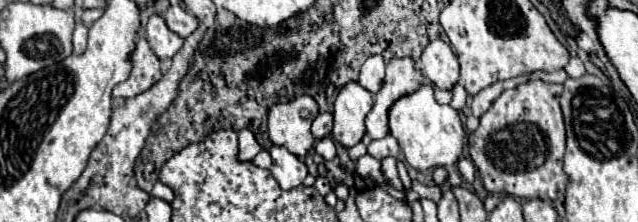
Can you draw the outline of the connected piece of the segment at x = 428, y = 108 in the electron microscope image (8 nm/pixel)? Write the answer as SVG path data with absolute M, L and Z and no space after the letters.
M423 85L415 95L407 95L395 103L389 111L389 129L397 139L405 161L417 169L427 171L433 167L451 167L463 155L465 131L459 119L459 113L453 107L439 105L433 97L433 89Z

